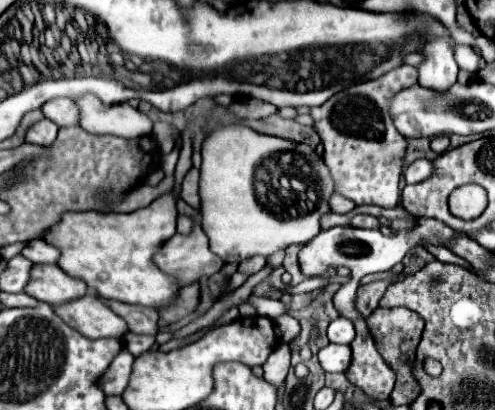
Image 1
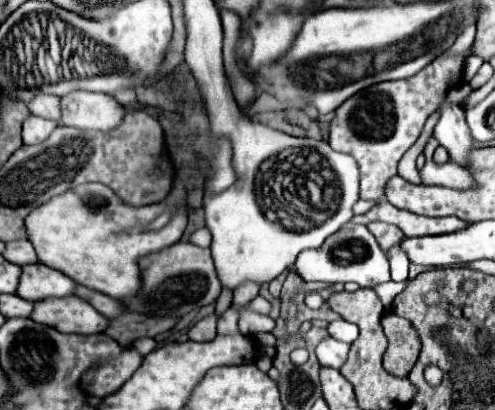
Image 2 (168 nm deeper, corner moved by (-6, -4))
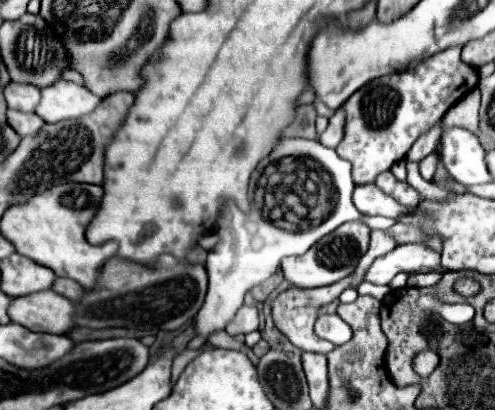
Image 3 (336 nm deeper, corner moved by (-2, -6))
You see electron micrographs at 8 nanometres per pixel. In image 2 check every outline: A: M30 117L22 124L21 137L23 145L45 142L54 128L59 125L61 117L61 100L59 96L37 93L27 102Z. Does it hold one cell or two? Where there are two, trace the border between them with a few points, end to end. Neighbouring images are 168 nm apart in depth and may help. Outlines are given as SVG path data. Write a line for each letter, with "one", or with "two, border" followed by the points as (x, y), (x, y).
A: two, border (31, 115), (53, 119), (58, 123)

